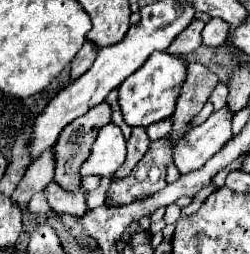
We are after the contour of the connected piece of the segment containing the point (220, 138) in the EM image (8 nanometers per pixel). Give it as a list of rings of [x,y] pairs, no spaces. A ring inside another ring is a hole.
[[[223,107],[213,113],[203,125],[193,127],[175,147],[173,163],[179,173],[185,175],[189,171],[201,169],[217,151],[231,139],[231,119],[233,115]]]

